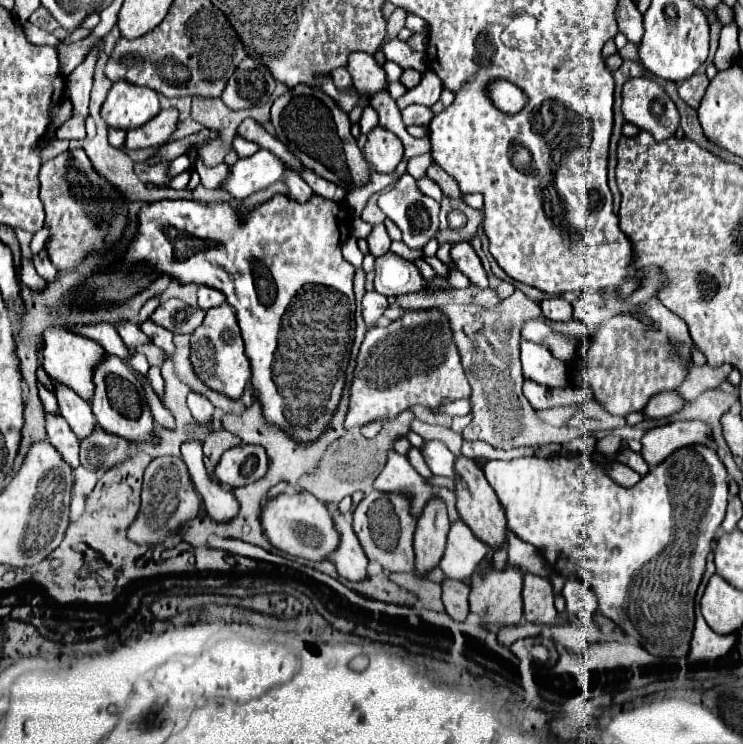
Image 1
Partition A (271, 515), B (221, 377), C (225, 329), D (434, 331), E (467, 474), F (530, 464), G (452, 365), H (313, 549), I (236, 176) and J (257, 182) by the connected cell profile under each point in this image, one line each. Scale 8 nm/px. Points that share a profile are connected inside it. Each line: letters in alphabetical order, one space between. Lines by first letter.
A H
B C
D G
E
F
I J

